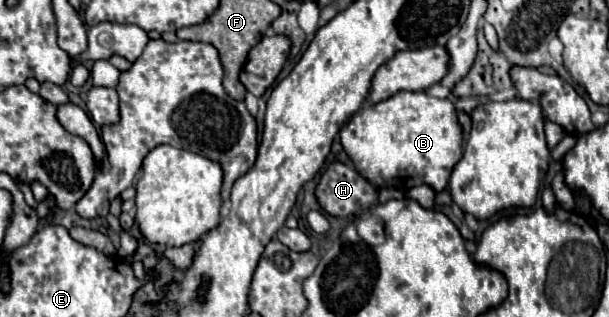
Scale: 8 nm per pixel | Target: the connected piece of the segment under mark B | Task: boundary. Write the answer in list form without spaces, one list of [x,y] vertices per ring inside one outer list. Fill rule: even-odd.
[[[400,91],[376,105],[364,103],[362,109],[356,115],[352,115],[350,121],[340,129],[340,141],[346,155],[358,169],[358,173],[374,189],[394,187],[400,191],[408,191],[416,185],[430,185],[432,191],[436,193],[446,189],[454,165],[462,159],[462,143],[464,143],[462,127],[458,123],[454,103],[450,99],[432,97],[424,91],[416,91],[416,93]]]

